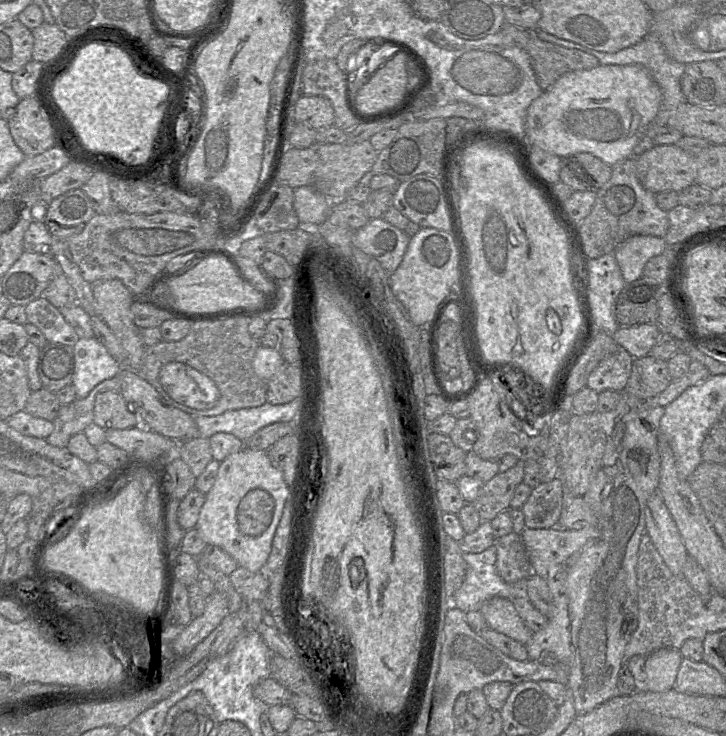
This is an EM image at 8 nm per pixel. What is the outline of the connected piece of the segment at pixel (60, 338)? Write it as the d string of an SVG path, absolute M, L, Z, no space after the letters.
M45 297L31 301L25 306L27 320L35 325L48 342L74 346L80 339L73 327L66 322L60 310Z

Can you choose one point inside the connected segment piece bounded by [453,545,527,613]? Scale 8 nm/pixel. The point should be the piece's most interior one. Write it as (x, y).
(481, 583)

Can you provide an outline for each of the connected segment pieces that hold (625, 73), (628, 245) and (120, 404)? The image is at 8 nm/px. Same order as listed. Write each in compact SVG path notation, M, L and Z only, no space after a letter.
M600 64L591 69L571 71L562 75L528 107L525 141L529 148L537 146L560 158L590 153L612 167L632 156L634 147L658 115L661 102L660 87L640 65Z
M635 235L622 242L614 255L626 283L642 277L646 263L661 255L667 243L663 237Z
M104 391L96 396L93 422L104 430L140 425L137 414L118 391Z

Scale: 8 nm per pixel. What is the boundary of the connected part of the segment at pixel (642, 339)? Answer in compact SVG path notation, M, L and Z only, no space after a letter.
M647 323L619 327L613 334L613 339L635 359L649 355L661 334L662 330L657 323Z

